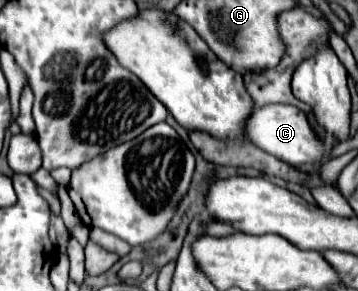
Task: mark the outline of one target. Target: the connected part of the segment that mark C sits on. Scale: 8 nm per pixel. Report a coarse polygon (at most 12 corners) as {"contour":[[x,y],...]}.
{"contour":[[287,104],[257,108],[247,136],[291,166],[319,166],[333,148]]}

